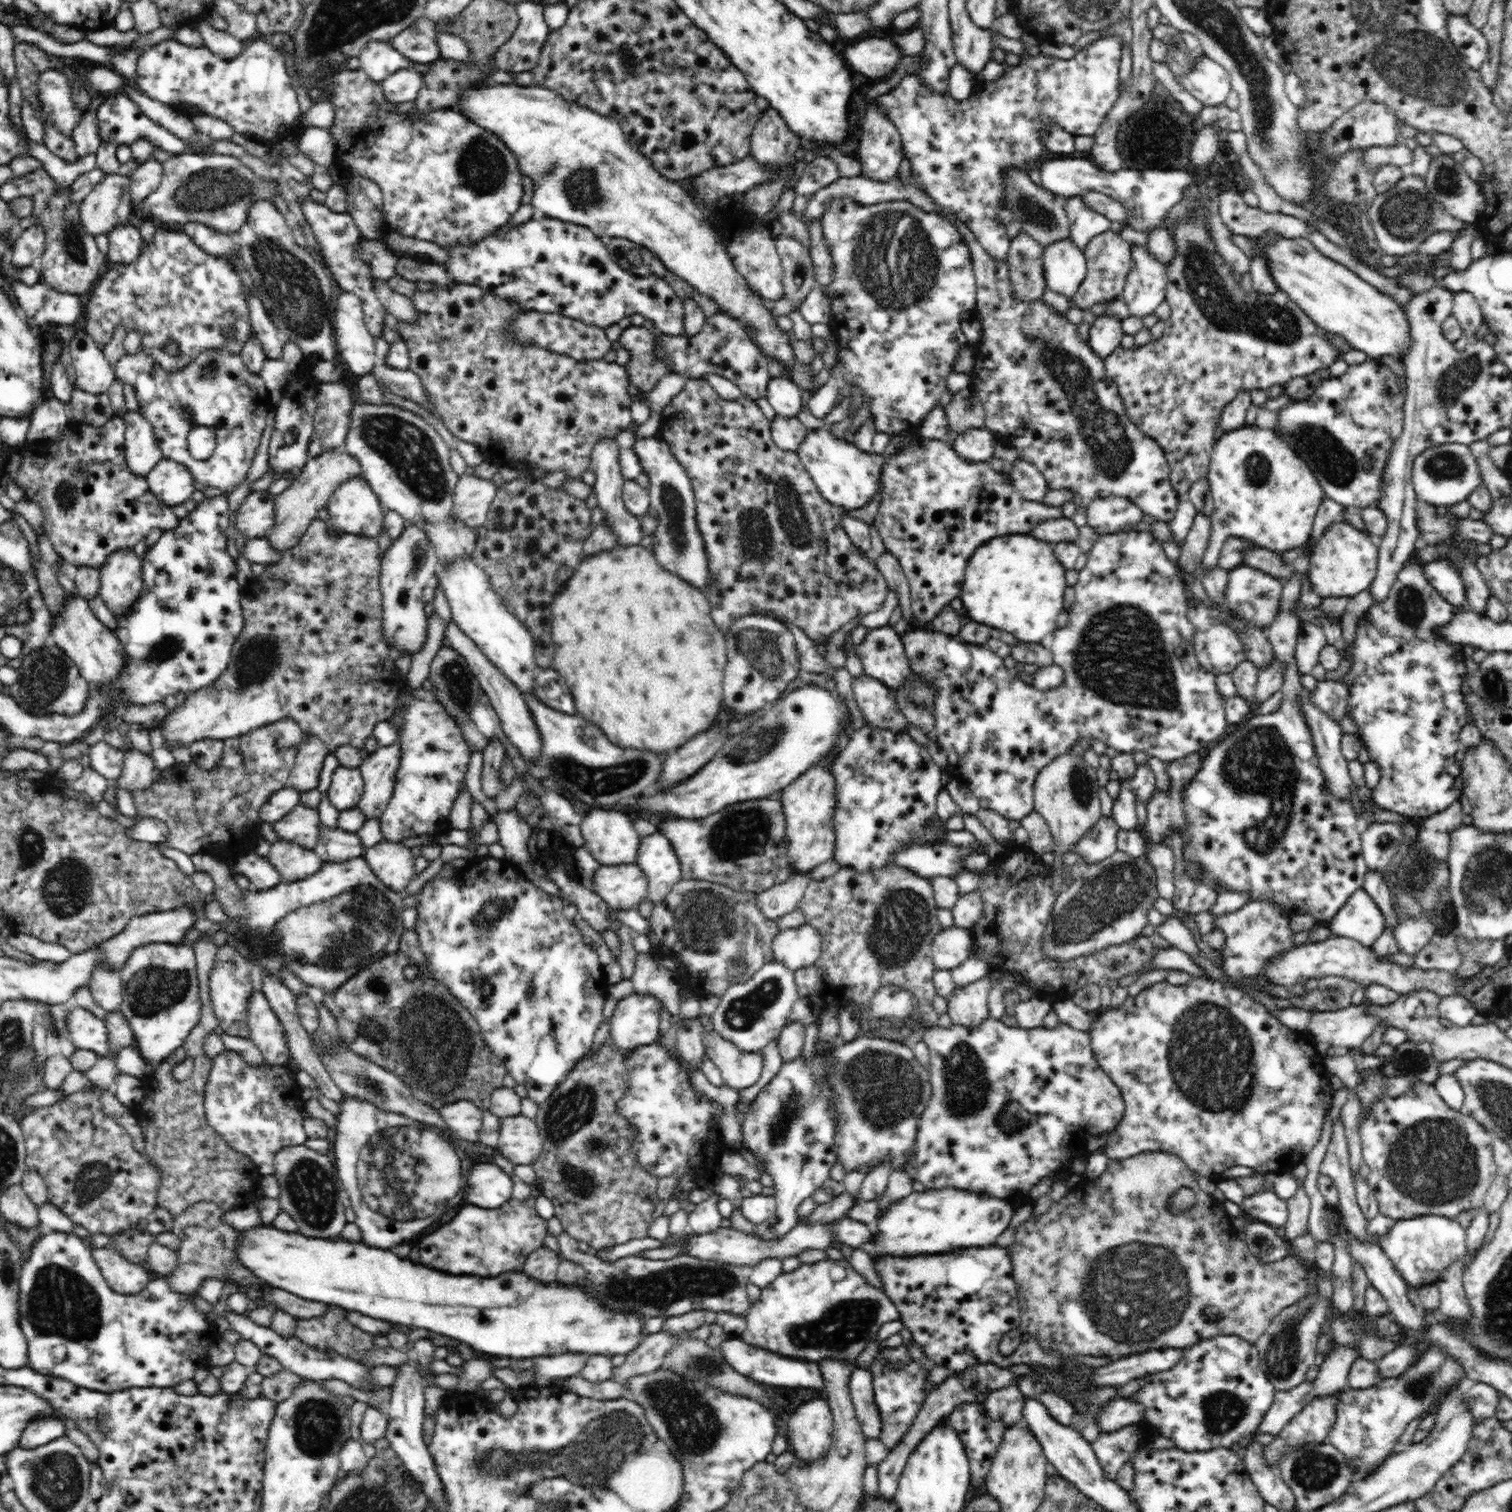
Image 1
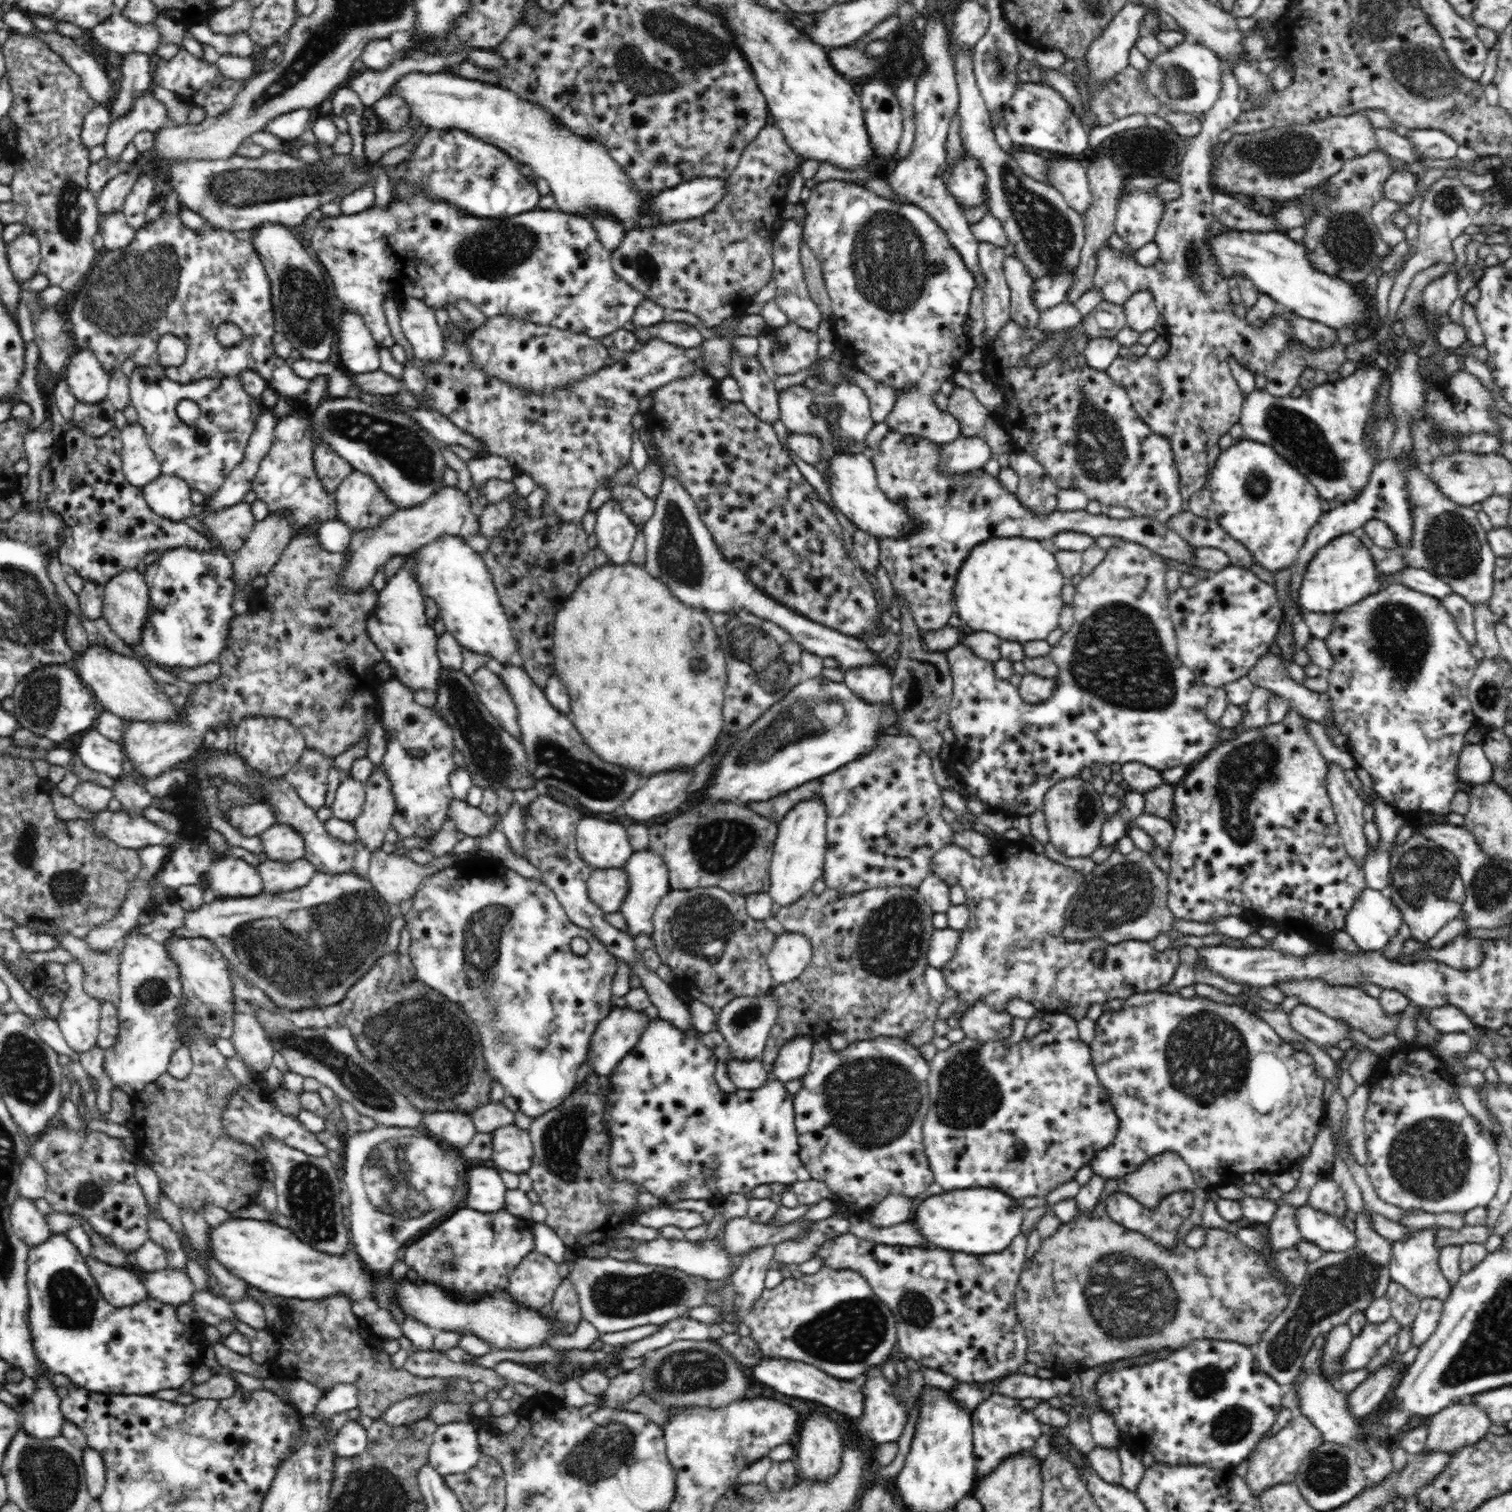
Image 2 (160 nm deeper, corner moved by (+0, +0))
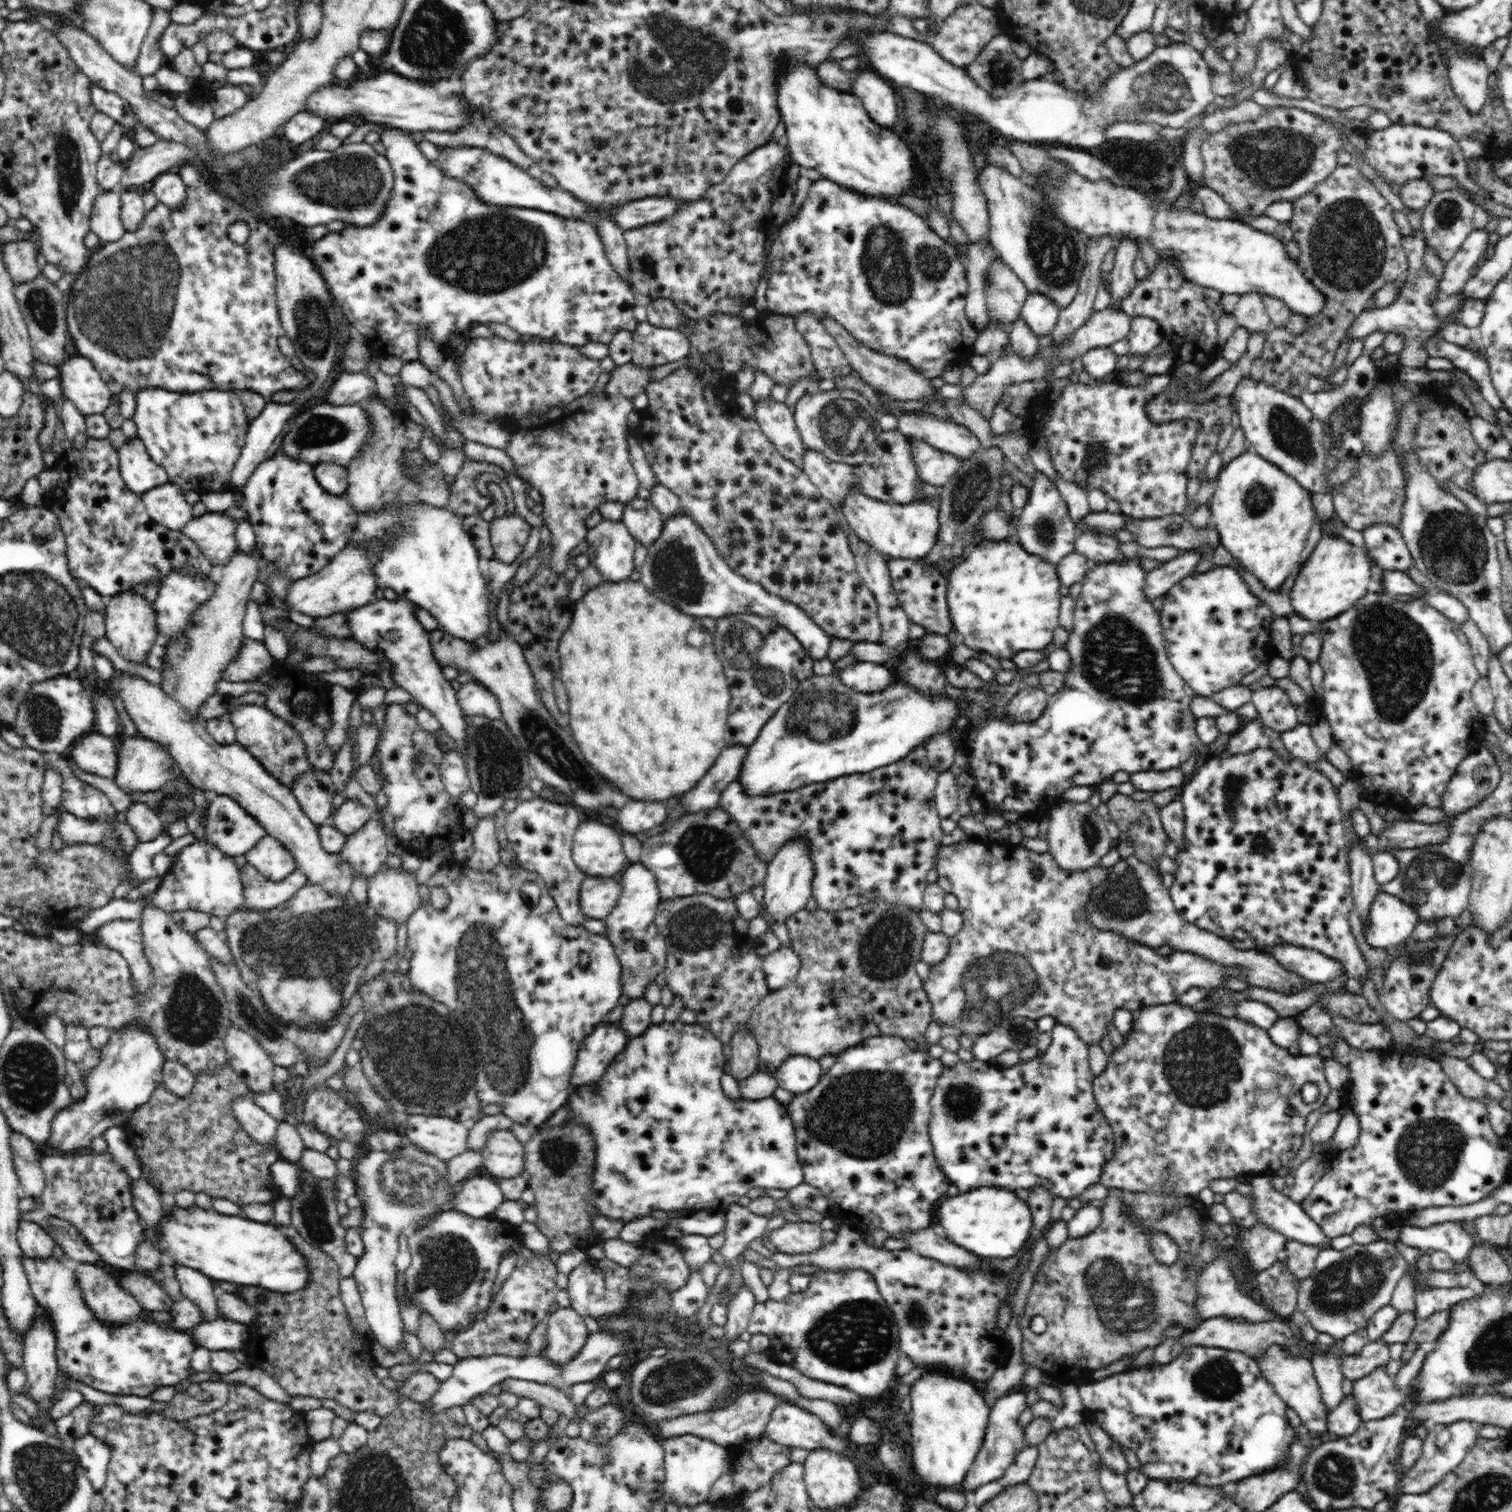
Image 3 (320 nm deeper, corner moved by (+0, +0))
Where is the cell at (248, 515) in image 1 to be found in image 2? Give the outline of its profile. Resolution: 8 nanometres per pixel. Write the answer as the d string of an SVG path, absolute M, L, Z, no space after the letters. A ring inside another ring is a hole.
M242 501L234 506L200 516L204 528L208 529L220 544L219 547L217 545L215 547L225 554L231 555L244 546L257 523L250 506L251 504Z

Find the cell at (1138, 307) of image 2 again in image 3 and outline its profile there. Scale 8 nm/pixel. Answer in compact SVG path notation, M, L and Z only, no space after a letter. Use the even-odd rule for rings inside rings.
M1130 316L1130 333L1127 340L1130 345L1128 356L1139 354L1139 356L1149 356L1162 342L1164 334L1161 333L1161 326L1158 321L1147 316Z

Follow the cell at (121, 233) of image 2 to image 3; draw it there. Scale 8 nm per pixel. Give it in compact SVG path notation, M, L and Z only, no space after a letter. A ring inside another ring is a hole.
M104 189L94 201L89 225L101 243L117 241L127 231L120 216L120 196L116 189Z

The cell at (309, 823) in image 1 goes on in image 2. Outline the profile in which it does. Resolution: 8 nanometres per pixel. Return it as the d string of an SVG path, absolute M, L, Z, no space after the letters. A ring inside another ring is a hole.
M274 824L259 838L262 852L270 860L294 862L305 855L303 838L287 824Z

